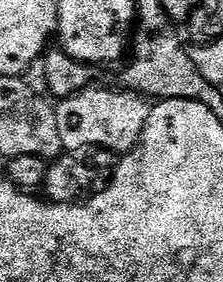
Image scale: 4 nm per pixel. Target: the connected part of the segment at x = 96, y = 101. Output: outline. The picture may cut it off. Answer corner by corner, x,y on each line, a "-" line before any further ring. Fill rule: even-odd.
85,87
74,96
63,98
55,106
61,146
68,151
80,151
76,149
84,149
87,145
93,145
96,149
113,149
116,155
123,155
128,150
135,149
148,122
150,105
141,94
131,91
123,92
119,93
116,89
91,89
91,87

